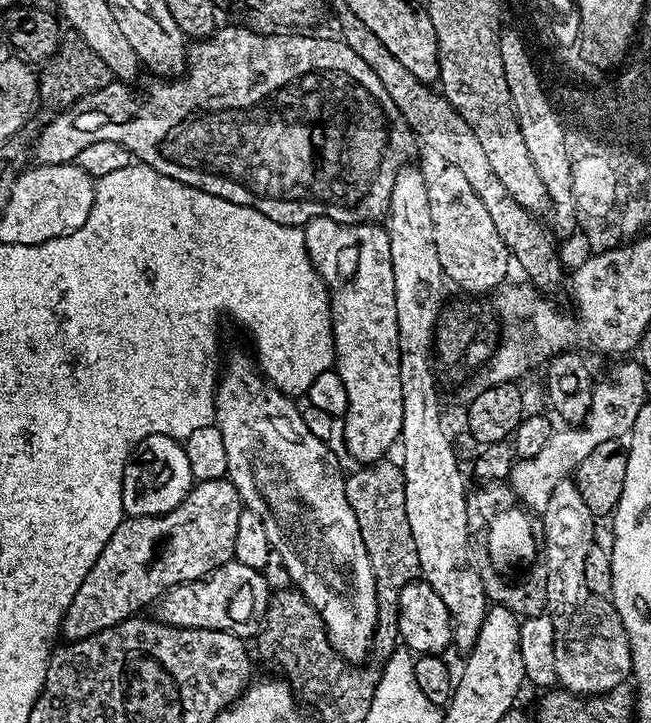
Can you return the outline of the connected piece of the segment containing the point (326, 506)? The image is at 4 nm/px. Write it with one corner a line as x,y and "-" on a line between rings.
244,352
234,353
229,358
228,365
225,368
223,365
216,385
216,418
214,423
216,429
222,434
222,442
226,442
227,479
231,480
233,486
238,490
243,507
262,518
262,526
266,526
266,538
270,542
272,550
282,556
282,562
285,563
291,583
297,592
307,598
310,606
314,606
314,610
320,612
320,617
328,631
333,650
338,652
341,658
349,665
363,665
367,661
364,659
369,659
372,650
372,639
378,626
378,594
376,593
374,570
370,566
370,558
366,554
366,542
362,542
362,530
358,530
358,518
354,518
354,510
350,510
350,502
344,493
345,473
340,473
340,464
336,461
335,454
328,449
329,445
325,441
316,438
307,429
301,409
298,406
296,408
297,401
268,383
267,379
258,371
257,361
249,353
248,356

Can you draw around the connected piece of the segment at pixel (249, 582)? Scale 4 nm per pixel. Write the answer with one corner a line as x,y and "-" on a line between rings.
233,558
208,576
165,592
154,611
161,624
171,624
173,628
205,628
252,638
264,627
269,599
270,591
263,571
242,566
242,562

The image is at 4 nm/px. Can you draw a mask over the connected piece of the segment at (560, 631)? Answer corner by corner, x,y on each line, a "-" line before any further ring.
567,478
560,480
558,486
554,486
554,494
550,494
550,502
546,502
546,510
542,514
544,520
544,534
542,530
542,565
544,570
543,582
546,586
546,598
548,599
547,613
549,618
554,622
554,668
556,670
556,678
559,687
566,692
572,692
576,696
603,696
621,687
632,674
632,651
630,650
630,642
626,634
626,628
622,626
622,618
618,614
618,610
613,606
611,599
603,596
596,596
588,587
584,585
584,575
586,574
586,554
590,554
590,550
594,547
592,540
596,536
596,524
590,506
586,506
584,495
580,493
580,486
575,479

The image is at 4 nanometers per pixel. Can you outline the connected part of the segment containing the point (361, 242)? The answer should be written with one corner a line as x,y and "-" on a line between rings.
314,218
309,224
303,225
304,245
308,251
310,262
316,268
316,273
322,278
322,282
328,288
328,301
332,307
332,347
334,349
334,371
342,378
342,386
346,386
346,398
348,399
348,411
342,417
344,423
344,448
360,460
361,465
377,463
389,455
392,447
397,447
400,431
402,430
402,374
400,373
400,343
398,342
398,306
394,306
394,266
390,266
390,238
387,227
379,223
371,224
339,224
330,218

